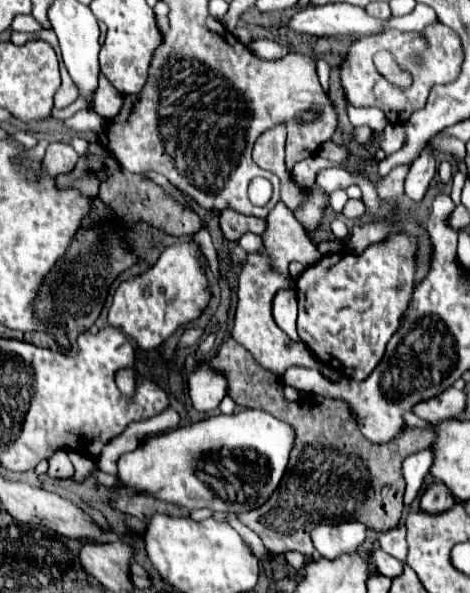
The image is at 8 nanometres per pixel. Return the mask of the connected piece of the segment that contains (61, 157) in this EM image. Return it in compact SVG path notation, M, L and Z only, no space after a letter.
M49 143L47 153L45 153L45 159L43 159L43 165L45 165L45 171L49 175L57 177L61 173L73 171L75 165L77 165L77 159L79 159L79 155L75 153L75 149L71 145Z

